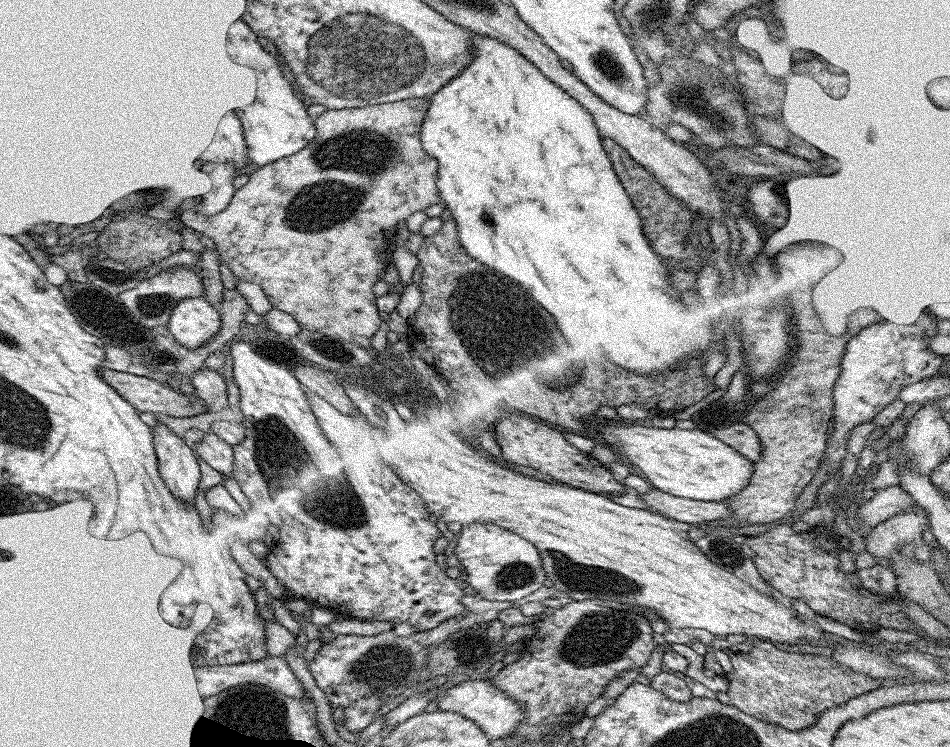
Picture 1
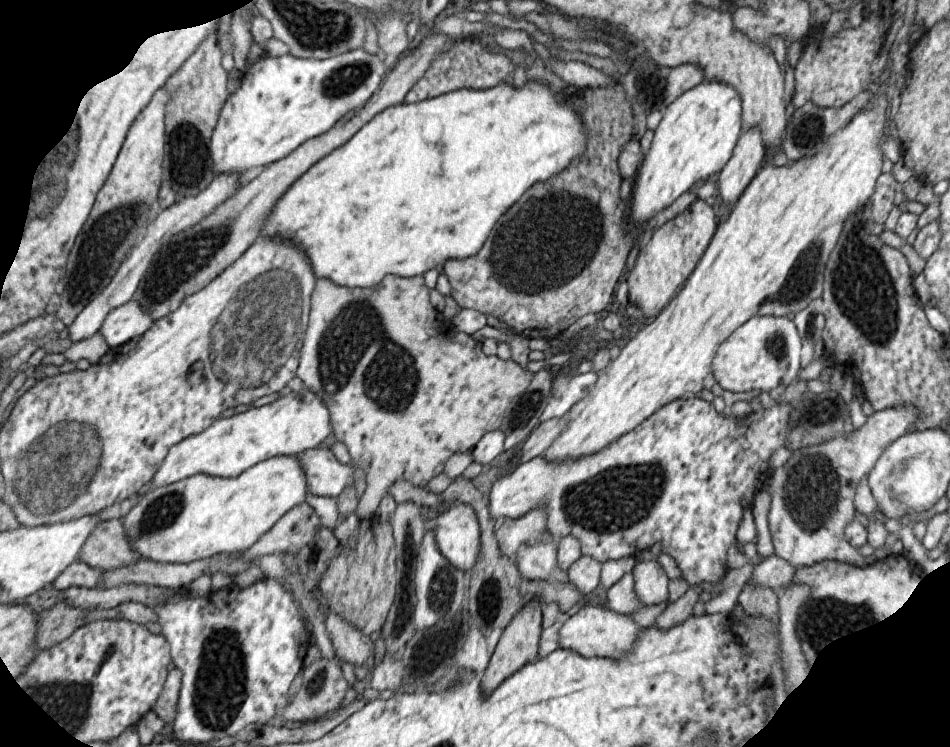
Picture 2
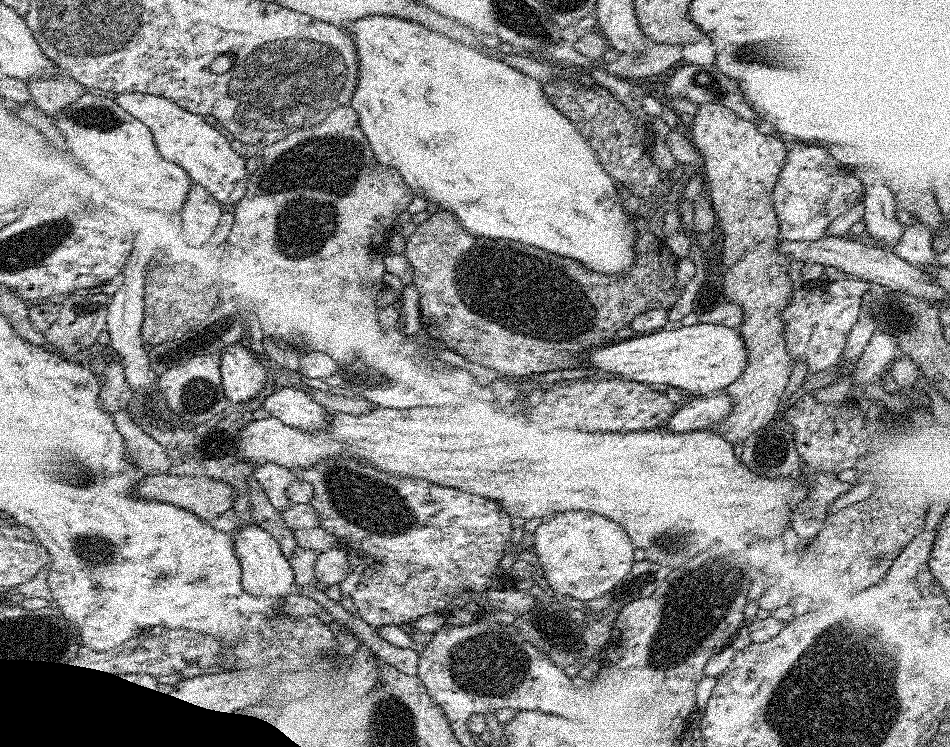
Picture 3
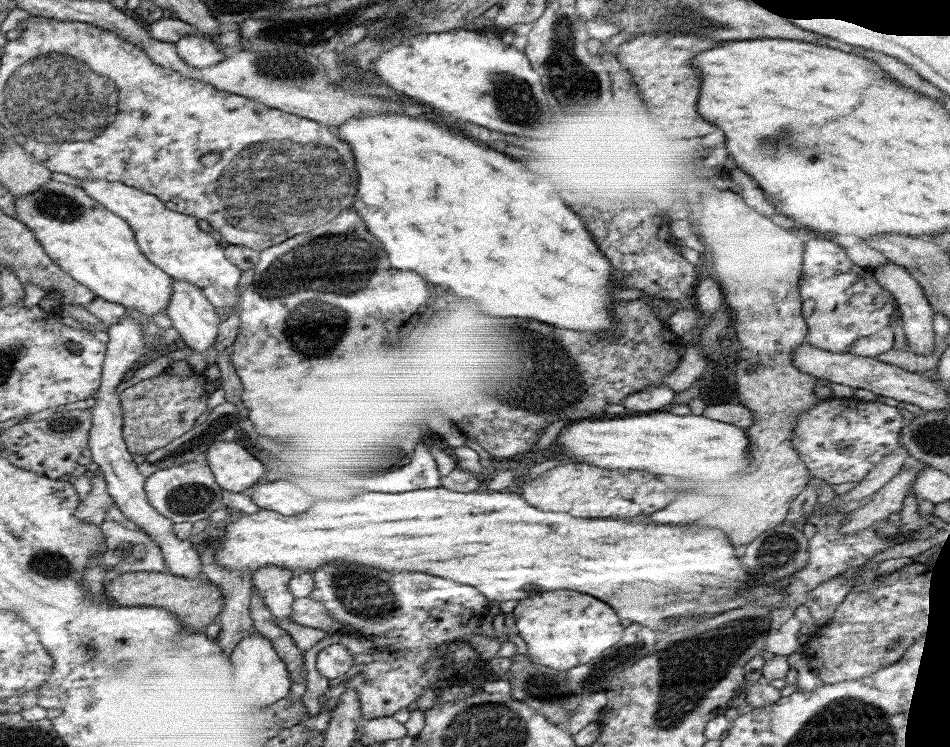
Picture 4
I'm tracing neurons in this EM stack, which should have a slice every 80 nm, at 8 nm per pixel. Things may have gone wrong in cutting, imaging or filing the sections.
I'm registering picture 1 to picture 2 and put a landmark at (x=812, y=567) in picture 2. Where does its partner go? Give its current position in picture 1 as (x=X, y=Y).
(x=308, y=687)

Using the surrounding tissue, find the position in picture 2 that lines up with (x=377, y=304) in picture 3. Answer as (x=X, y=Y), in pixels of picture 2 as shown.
(x=491, y=357)

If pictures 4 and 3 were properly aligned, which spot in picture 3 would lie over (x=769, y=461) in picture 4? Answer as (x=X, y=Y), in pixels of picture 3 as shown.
(x=751, y=360)

